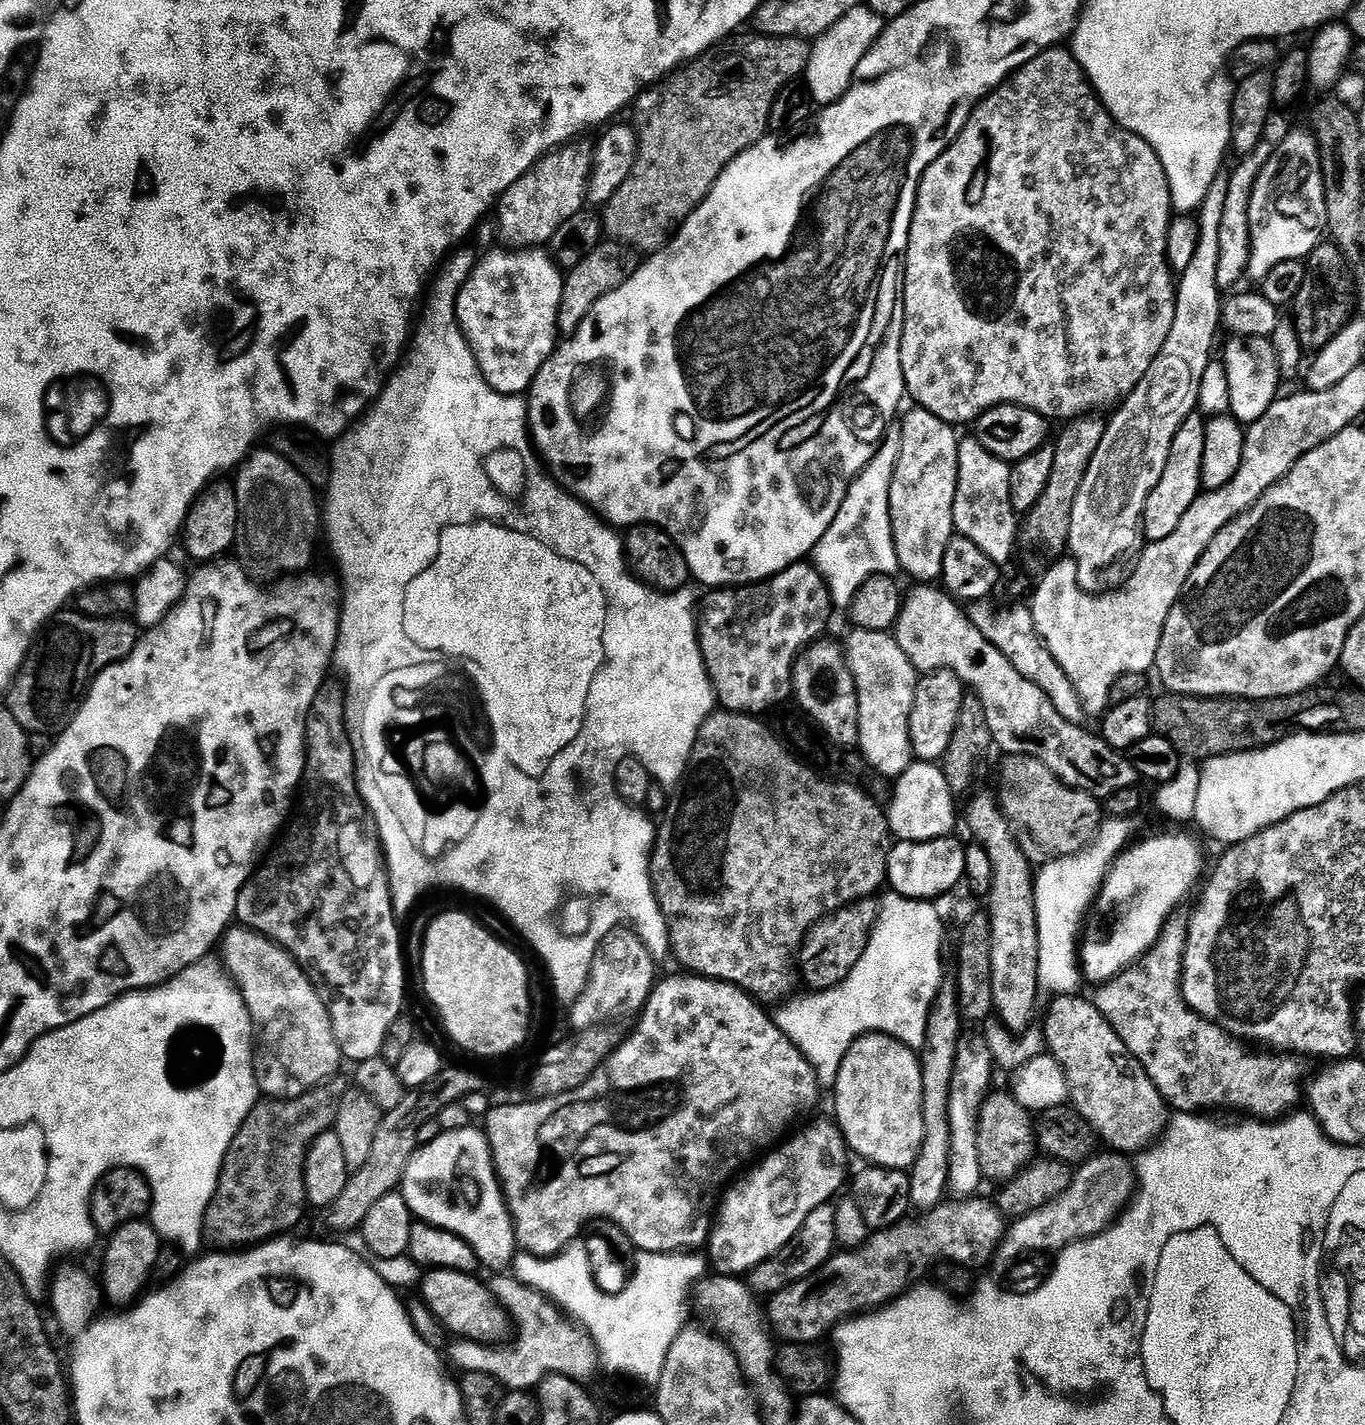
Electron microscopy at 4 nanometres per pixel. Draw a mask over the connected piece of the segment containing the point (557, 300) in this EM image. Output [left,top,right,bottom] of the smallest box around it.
[456,247,566,396]

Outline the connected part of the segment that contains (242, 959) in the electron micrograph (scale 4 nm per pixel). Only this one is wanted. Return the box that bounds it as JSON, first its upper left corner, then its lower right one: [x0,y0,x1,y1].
[226,930,342,1098]

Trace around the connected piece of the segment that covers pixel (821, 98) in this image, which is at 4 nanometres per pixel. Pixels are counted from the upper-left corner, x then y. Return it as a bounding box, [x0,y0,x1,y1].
[808,10,885,106]

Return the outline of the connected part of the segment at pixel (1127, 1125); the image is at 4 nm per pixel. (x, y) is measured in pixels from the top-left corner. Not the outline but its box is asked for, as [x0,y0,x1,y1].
[1042,995,1170,1154]

